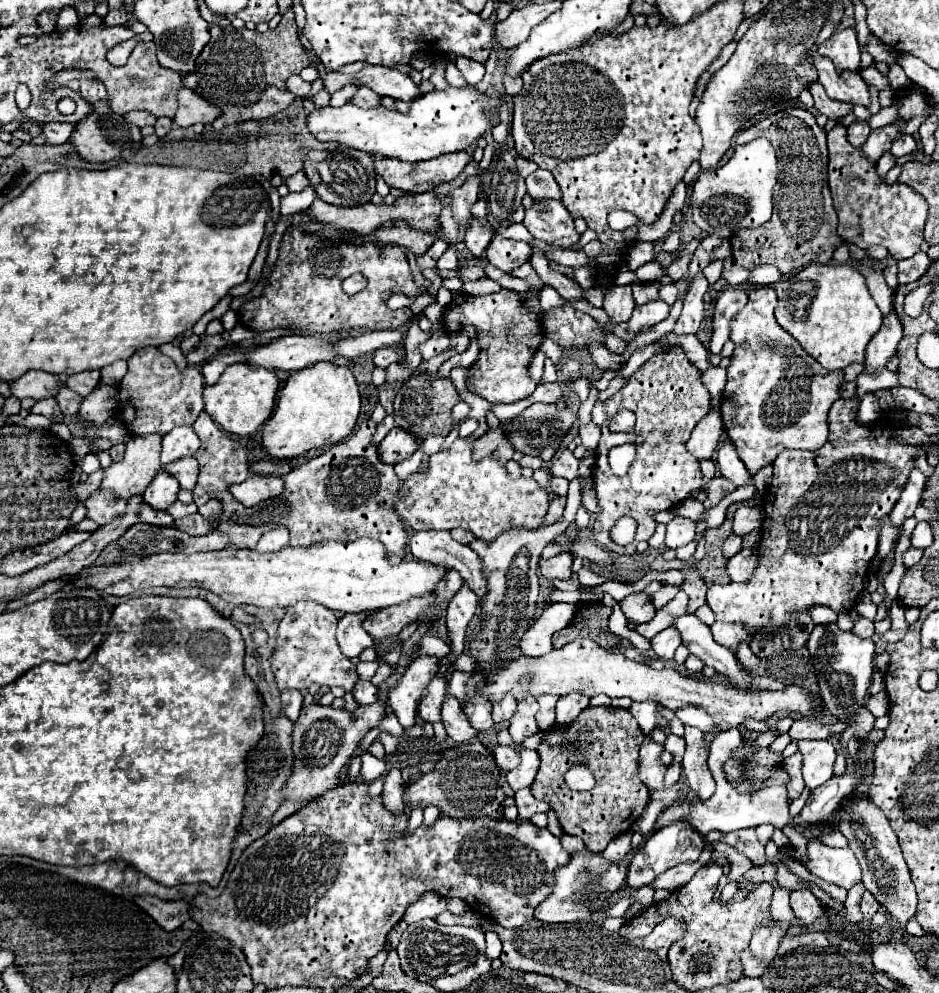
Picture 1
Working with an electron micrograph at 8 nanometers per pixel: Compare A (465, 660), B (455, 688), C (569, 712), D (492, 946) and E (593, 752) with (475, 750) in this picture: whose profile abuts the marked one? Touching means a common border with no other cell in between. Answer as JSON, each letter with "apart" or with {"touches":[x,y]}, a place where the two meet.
{"A":"apart","B":"apart","C":"apart","D":"apart","E":"apart"}

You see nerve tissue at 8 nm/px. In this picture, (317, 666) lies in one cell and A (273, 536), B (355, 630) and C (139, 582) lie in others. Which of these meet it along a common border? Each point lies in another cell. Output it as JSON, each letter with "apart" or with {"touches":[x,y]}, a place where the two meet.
{"A":"apart","B":{"touches":[338,642]},"C":{"touches":[315,602]}}

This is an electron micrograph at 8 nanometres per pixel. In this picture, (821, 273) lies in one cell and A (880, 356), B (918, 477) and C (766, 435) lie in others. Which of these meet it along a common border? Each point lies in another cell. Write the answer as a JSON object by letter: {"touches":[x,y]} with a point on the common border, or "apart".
{"A":{"touches":[871,339]},"B":"apart","C":{"touches":[795,338]}}

